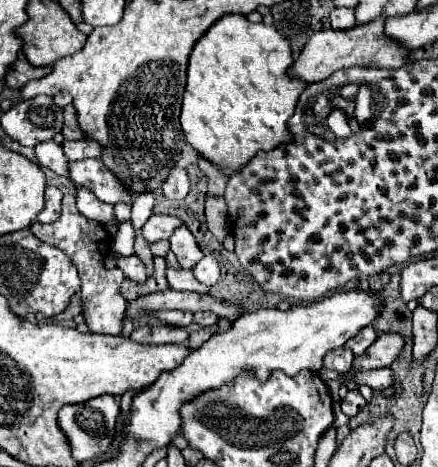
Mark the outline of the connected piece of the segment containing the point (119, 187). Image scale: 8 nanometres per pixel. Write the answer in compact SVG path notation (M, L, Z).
M80 160L70 164L70 182L90 188L106 204L132 204L132 192L102 160Z

